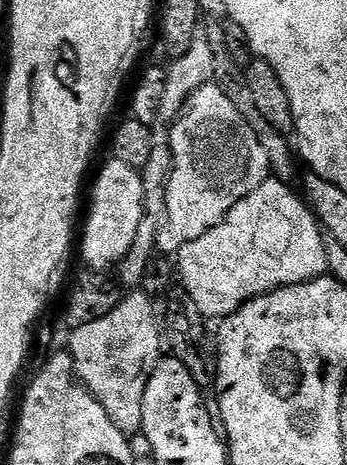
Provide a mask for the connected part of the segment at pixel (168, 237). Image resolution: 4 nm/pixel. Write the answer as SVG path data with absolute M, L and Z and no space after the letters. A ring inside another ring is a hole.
M210 82L200 86L187 99L187 105L179 118L171 125L171 175L167 180L167 208L165 223L159 230L157 248L161 253L178 254L181 246L193 242L193 238L201 238L213 226L217 226L261 182L265 182L271 175L269 154L265 154L261 142L257 142L257 134L253 134L253 126L241 114L241 110L234 104L218 83Z

